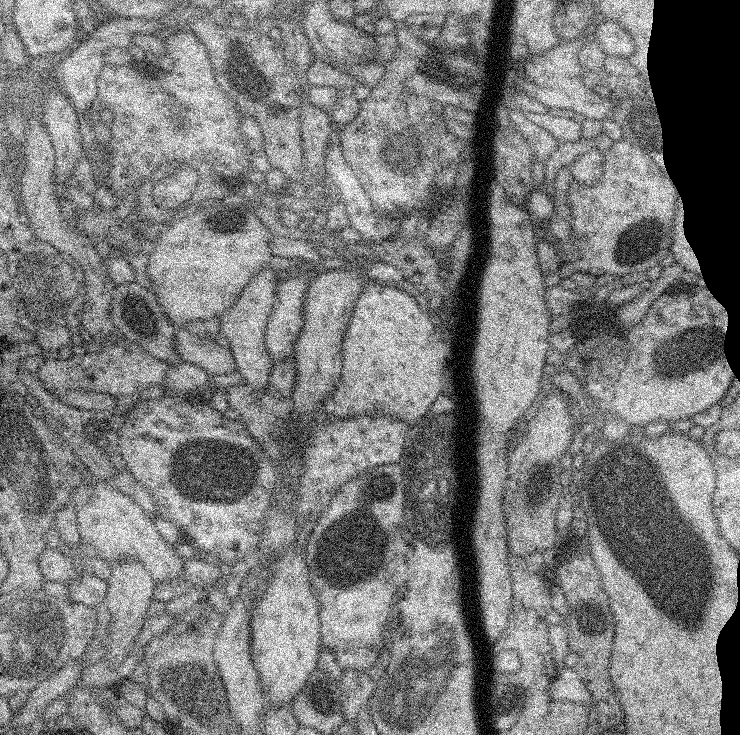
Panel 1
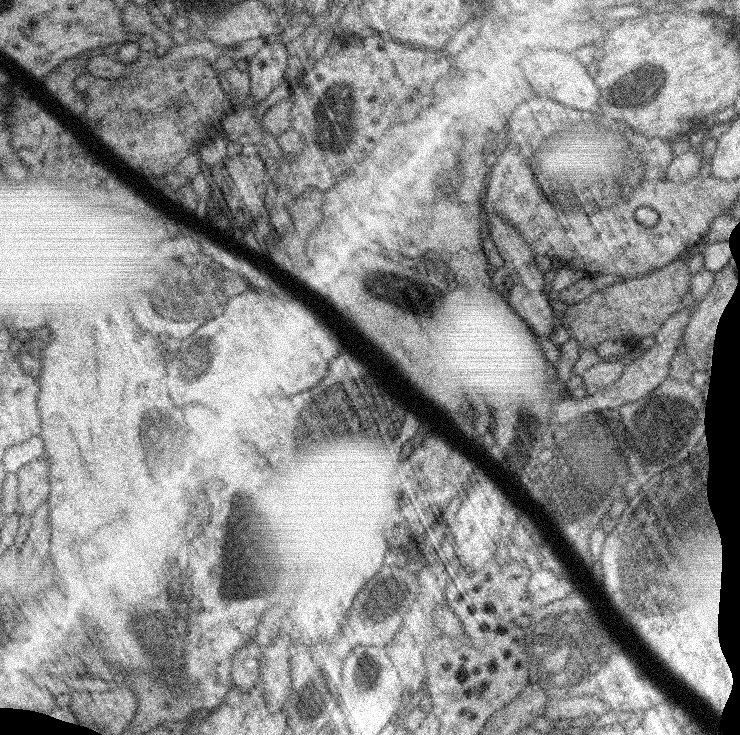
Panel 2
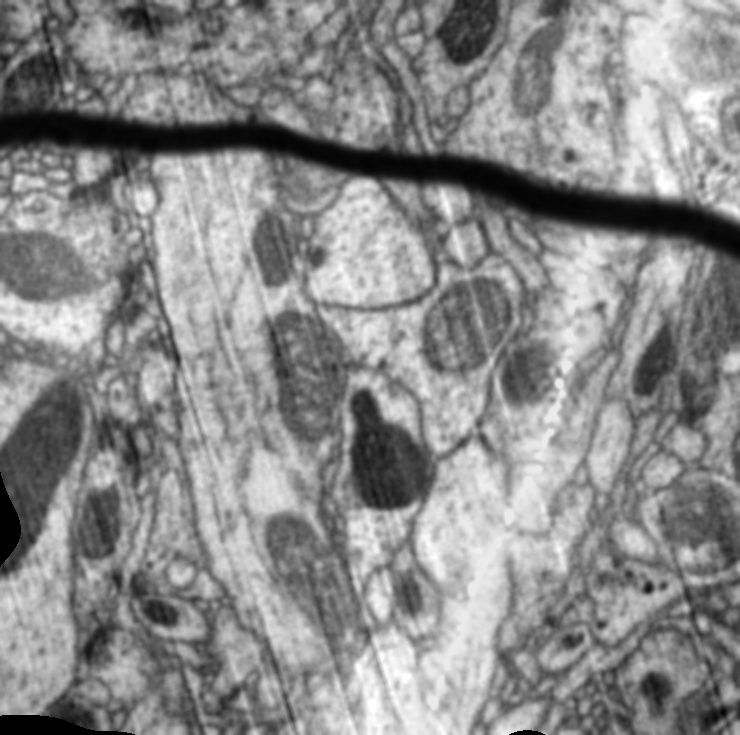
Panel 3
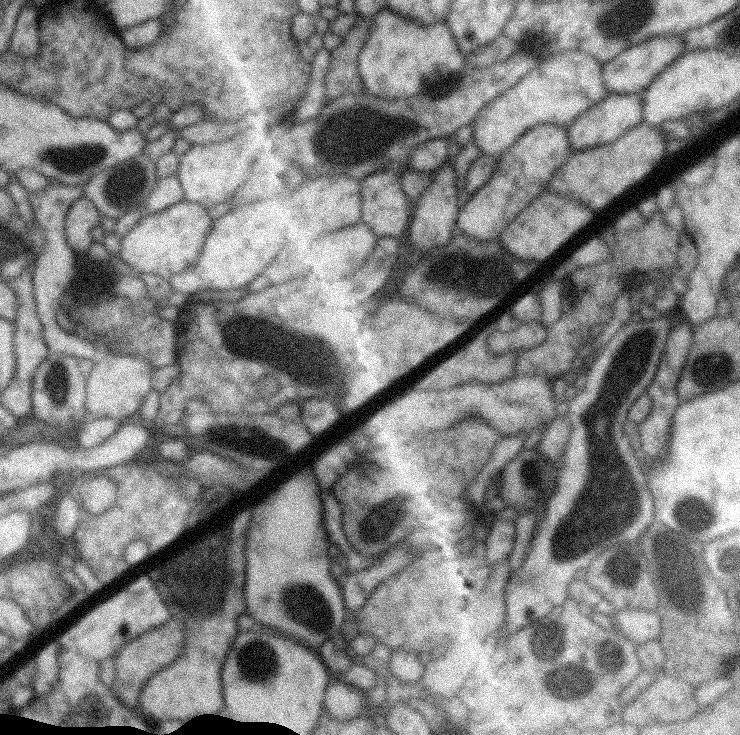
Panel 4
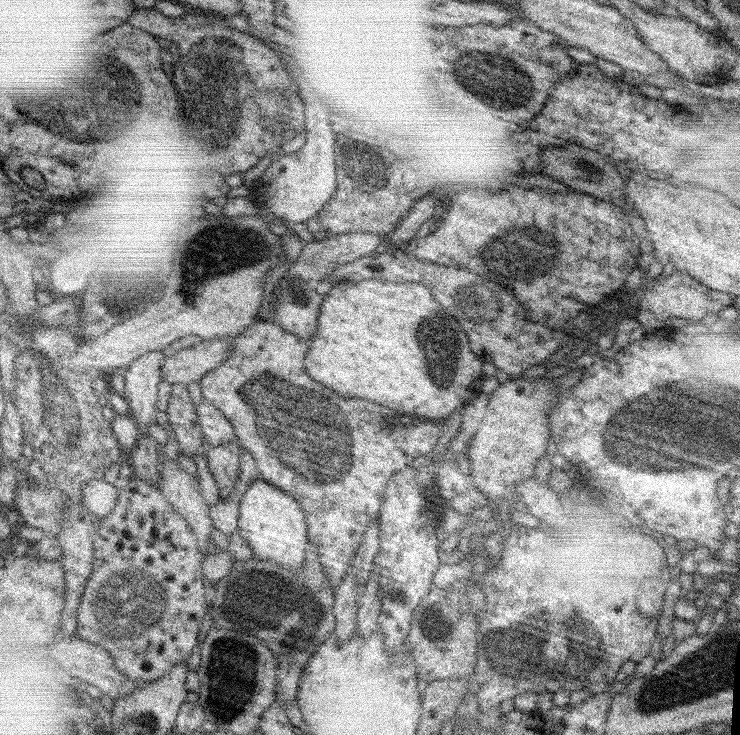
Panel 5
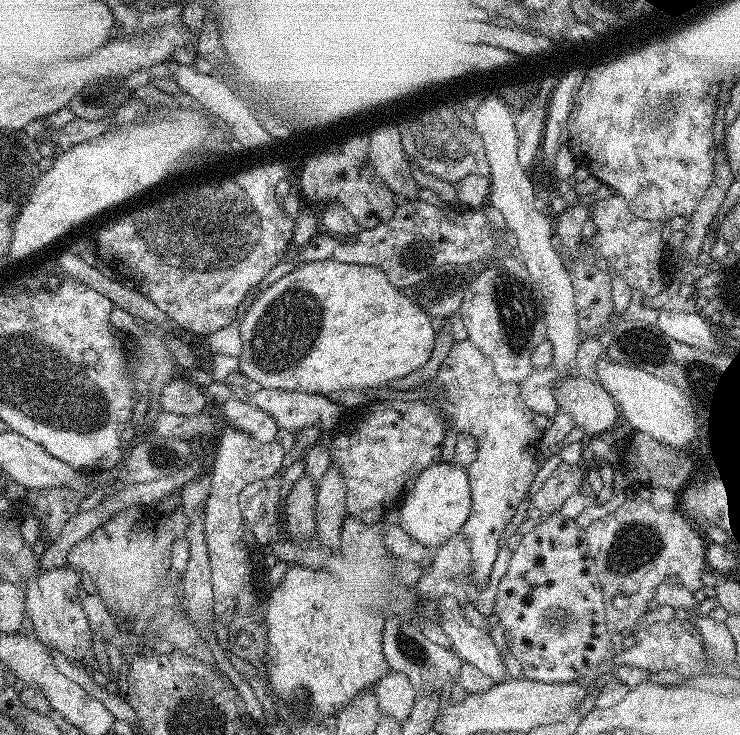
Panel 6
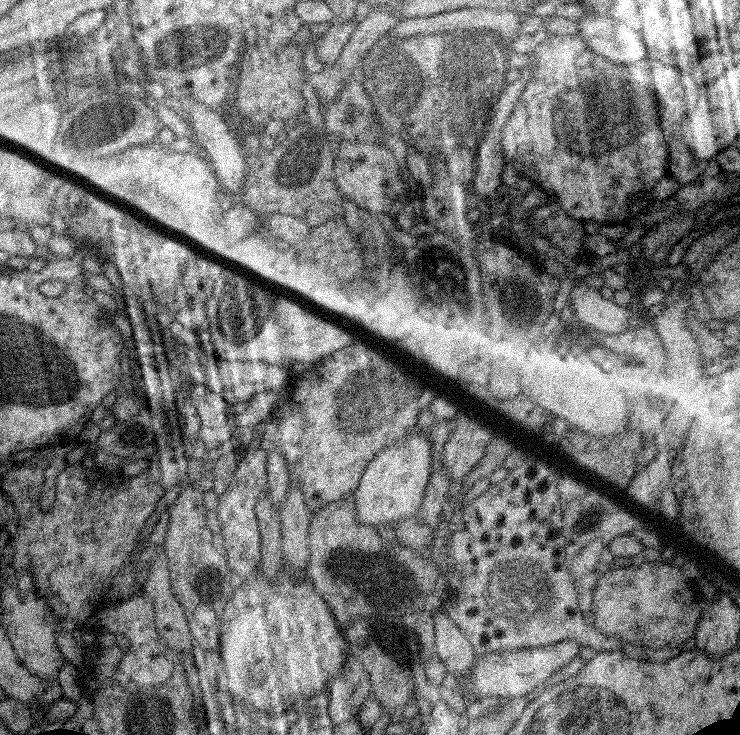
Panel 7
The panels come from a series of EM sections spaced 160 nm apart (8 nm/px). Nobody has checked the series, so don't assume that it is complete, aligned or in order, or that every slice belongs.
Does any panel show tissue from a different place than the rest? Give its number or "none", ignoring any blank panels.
4

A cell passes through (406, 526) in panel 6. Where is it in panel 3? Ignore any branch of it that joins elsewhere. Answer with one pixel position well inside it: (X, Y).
(454, 534)

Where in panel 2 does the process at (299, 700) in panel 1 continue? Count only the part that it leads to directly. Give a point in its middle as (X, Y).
(276, 681)

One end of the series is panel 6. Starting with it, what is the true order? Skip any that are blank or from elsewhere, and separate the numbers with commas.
6, 7, 5, 2, 3, 1

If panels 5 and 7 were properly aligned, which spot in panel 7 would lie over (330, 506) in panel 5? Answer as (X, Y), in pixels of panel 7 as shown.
(330, 476)

